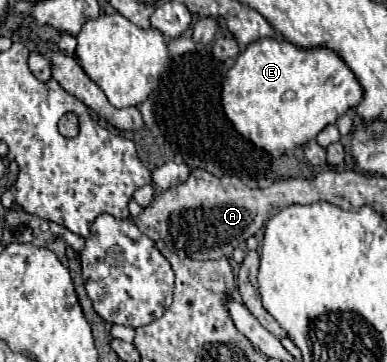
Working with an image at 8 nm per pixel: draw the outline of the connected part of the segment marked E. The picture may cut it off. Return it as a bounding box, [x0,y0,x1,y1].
[222,37,364,157]

